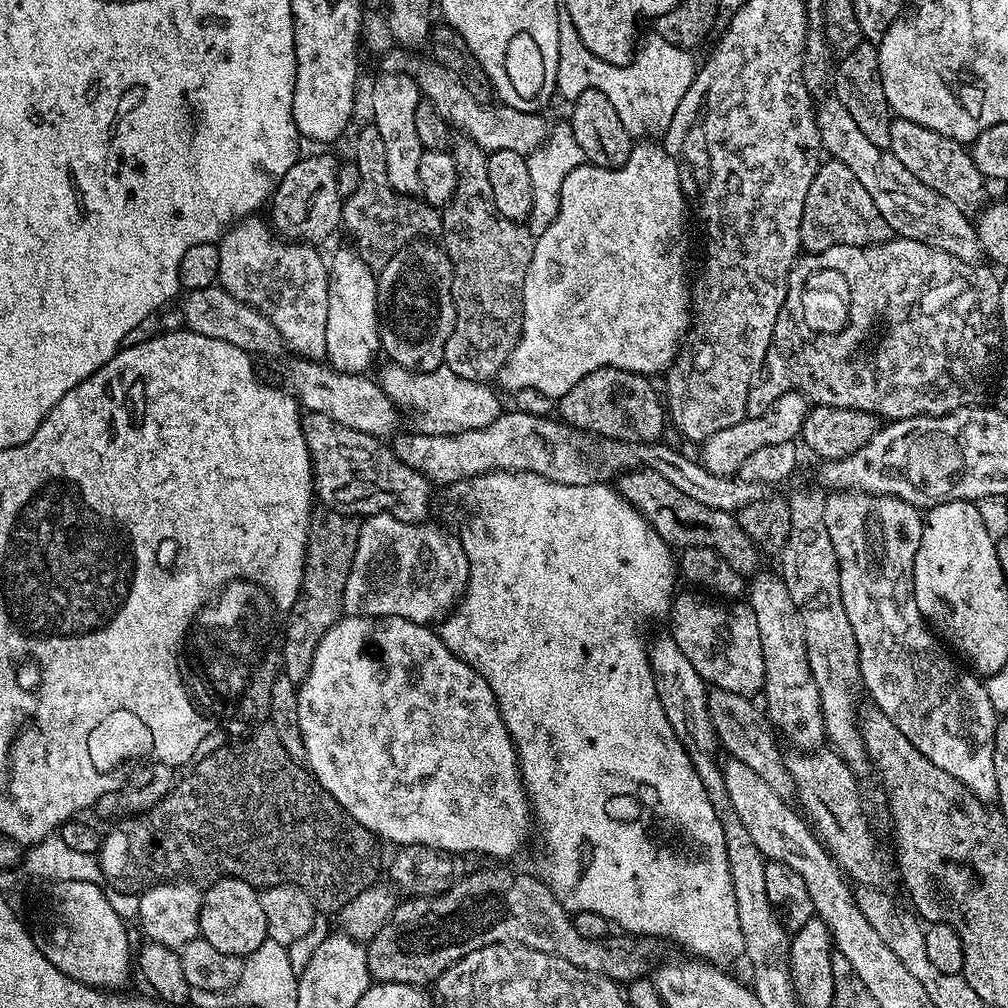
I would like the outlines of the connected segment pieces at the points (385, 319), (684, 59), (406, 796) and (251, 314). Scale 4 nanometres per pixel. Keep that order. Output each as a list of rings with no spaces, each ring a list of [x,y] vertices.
[[[413,242],[405,244],[398,250],[398,254],[394,254],[394,258],[390,258],[390,262],[386,262],[384,268],[379,269],[378,279],[376,282],[376,293],[378,294],[378,302],[380,303],[378,315],[380,322],[380,347],[383,355],[388,355],[393,360],[397,369],[405,372],[433,372],[436,368],[441,367],[444,363],[444,351],[446,350],[446,342],[450,338],[450,334],[456,325],[456,307],[454,306],[454,298],[452,297],[452,263],[447,252],[436,242]]]
[[[564,16],[559,22],[558,36],[558,78],[556,79],[557,93],[562,97],[574,102],[586,90],[598,90],[606,94],[610,104],[618,113],[623,126],[634,138],[644,138],[646,134],[662,134],[667,131],[670,122],[673,120],[674,112],[678,104],[682,102],[682,97],[686,90],[692,85],[696,73],[696,61],[687,49],[674,46],[666,42],[661,35],[650,32],[649,35],[639,41],[636,46],[633,58],[627,64],[608,63],[605,59],[598,58],[586,49],[585,44],[578,37],[578,32],[574,29],[574,24]]]
[[[341,615],[334,626],[330,626],[330,630],[326,630],[326,634],[322,638],[322,642],[318,642],[318,650],[314,654],[314,662],[310,666],[310,674],[306,674],[306,678],[298,686],[298,726],[302,726],[302,742],[306,746],[306,768],[312,774],[317,784],[321,784],[330,795],[338,801],[346,810],[346,814],[353,816],[362,826],[366,826],[366,830],[370,830],[381,841],[394,844],[393,846],[403,846],[408,844],[420,844],[422,847],[437,848],[438,851],[446,851],[457,854],[465,854],[464,852],[481,852],[484,856],[497,856],[497,861],[504,862],[507,856],[512,856],[524,843],[528,840],[532,828],[534,832],[534,817],[532,815],[532,805],[528,802],[528,791],[524,788],[524,780],[520,776],[520,763],[516,757],[516,747],[510,738],[510,734],[506,730],[506,722],[500,713],[498,702],[494,698],[494,690],[490,690],[490,686],[486,682],[486,678],[482,678],[482,674],[478,674],[469,664],[462,662],[453,652],[447,648],[440,640],[439,635],[431,627],[415,624],[406,618],[398,618],[397,616],[350,616]]]
[[[213,286],[194,290],[185,295],[185,300],[179,301],[180,316],[184,319],[183,327],[189,332],[206,334],[206,338],[218,338],[218,342],[230,342],[230,346],[238,346],[238,350],[251,354],[253,357],[259,356],[280,356],[286,352],[286,345],[282,334],[274,330],[274,322],[266,318],[254,306],[234,298],[224,288]]]

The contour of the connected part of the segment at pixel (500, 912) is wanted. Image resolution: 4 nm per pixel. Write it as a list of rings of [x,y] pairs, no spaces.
[[[504,866],[496,867],[500,868],[488,868],[485,872],[469,871],[440,896],[408,898],[404,900],[405,904],[404,901],[397,903],[394,914],[388,917],[382,930],[378,930],[378,934],[374,934],[374,938],[367,941],[371,979],[381,984],[428,986],[454,962],[466,958],[466,954],[474,950],[482,950],[482,946],[491,944],[521,944],[530,950],[566,958],[574,962],[574,966],[578,966],[583,972],[598,974],[607,980],[617,982],[638,980],[647,977],[653,971],[661,944],[657,937],[609,934],[603,940],[586,938],[583,934],[578,934],[578,930],[574,930],[568,909],[558,902],[558,898],[539,875],[527,876],[524,872],[507,872]]]

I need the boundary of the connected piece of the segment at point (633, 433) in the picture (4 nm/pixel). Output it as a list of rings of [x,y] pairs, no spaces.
[[[599,368],[586,374],[574,390],[559,397],[559,419],[572,428],[593,432],[596,436],[639,444],[659,441],[666,432],[666,408],[657,385],[655,388],[652,384],[655,383],[649,377],[640,376],[637,372]]]

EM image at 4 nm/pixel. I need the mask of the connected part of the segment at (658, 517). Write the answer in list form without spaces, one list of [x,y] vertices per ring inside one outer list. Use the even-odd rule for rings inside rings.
[[[637,468],[635,472],[625,472],[618,480],[619,492],[648,519],[650,526],[673,549],[709,548],[714,550],[740,575],[755,575],[762,559],[760,549],[742,530],[733,513],[714,510],[714,506],[702,506],[702,502],[682,494],[678,486],[666,482],[662,474],[654,474],[649,468]]]

